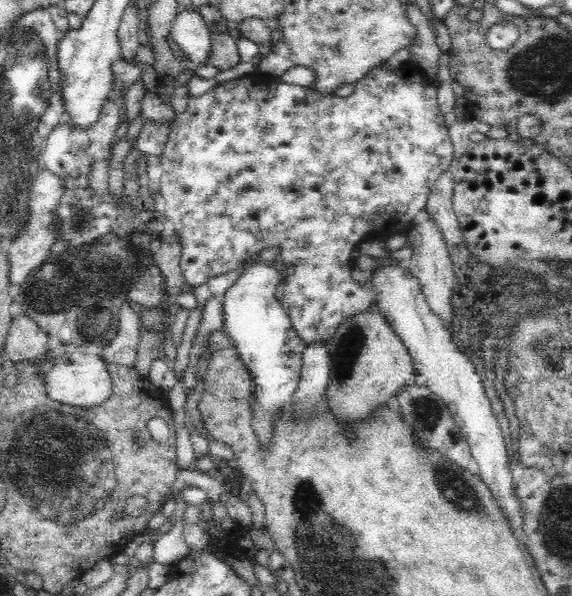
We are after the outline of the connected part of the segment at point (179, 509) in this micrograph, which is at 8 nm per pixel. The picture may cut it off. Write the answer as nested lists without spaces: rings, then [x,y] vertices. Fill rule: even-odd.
[[[181,498],[175,503],[173,515],[174,522],[172,528],[168,532],[165,532],[156,544],[153,546],[153,556],[155,562],[160,562],[160,564],[169,566],[174,564],[174,562],[180,562],[186,554],[190,554],[188,550],[188,545],[184,542],[184,514],[188,507],[186,500]]]

